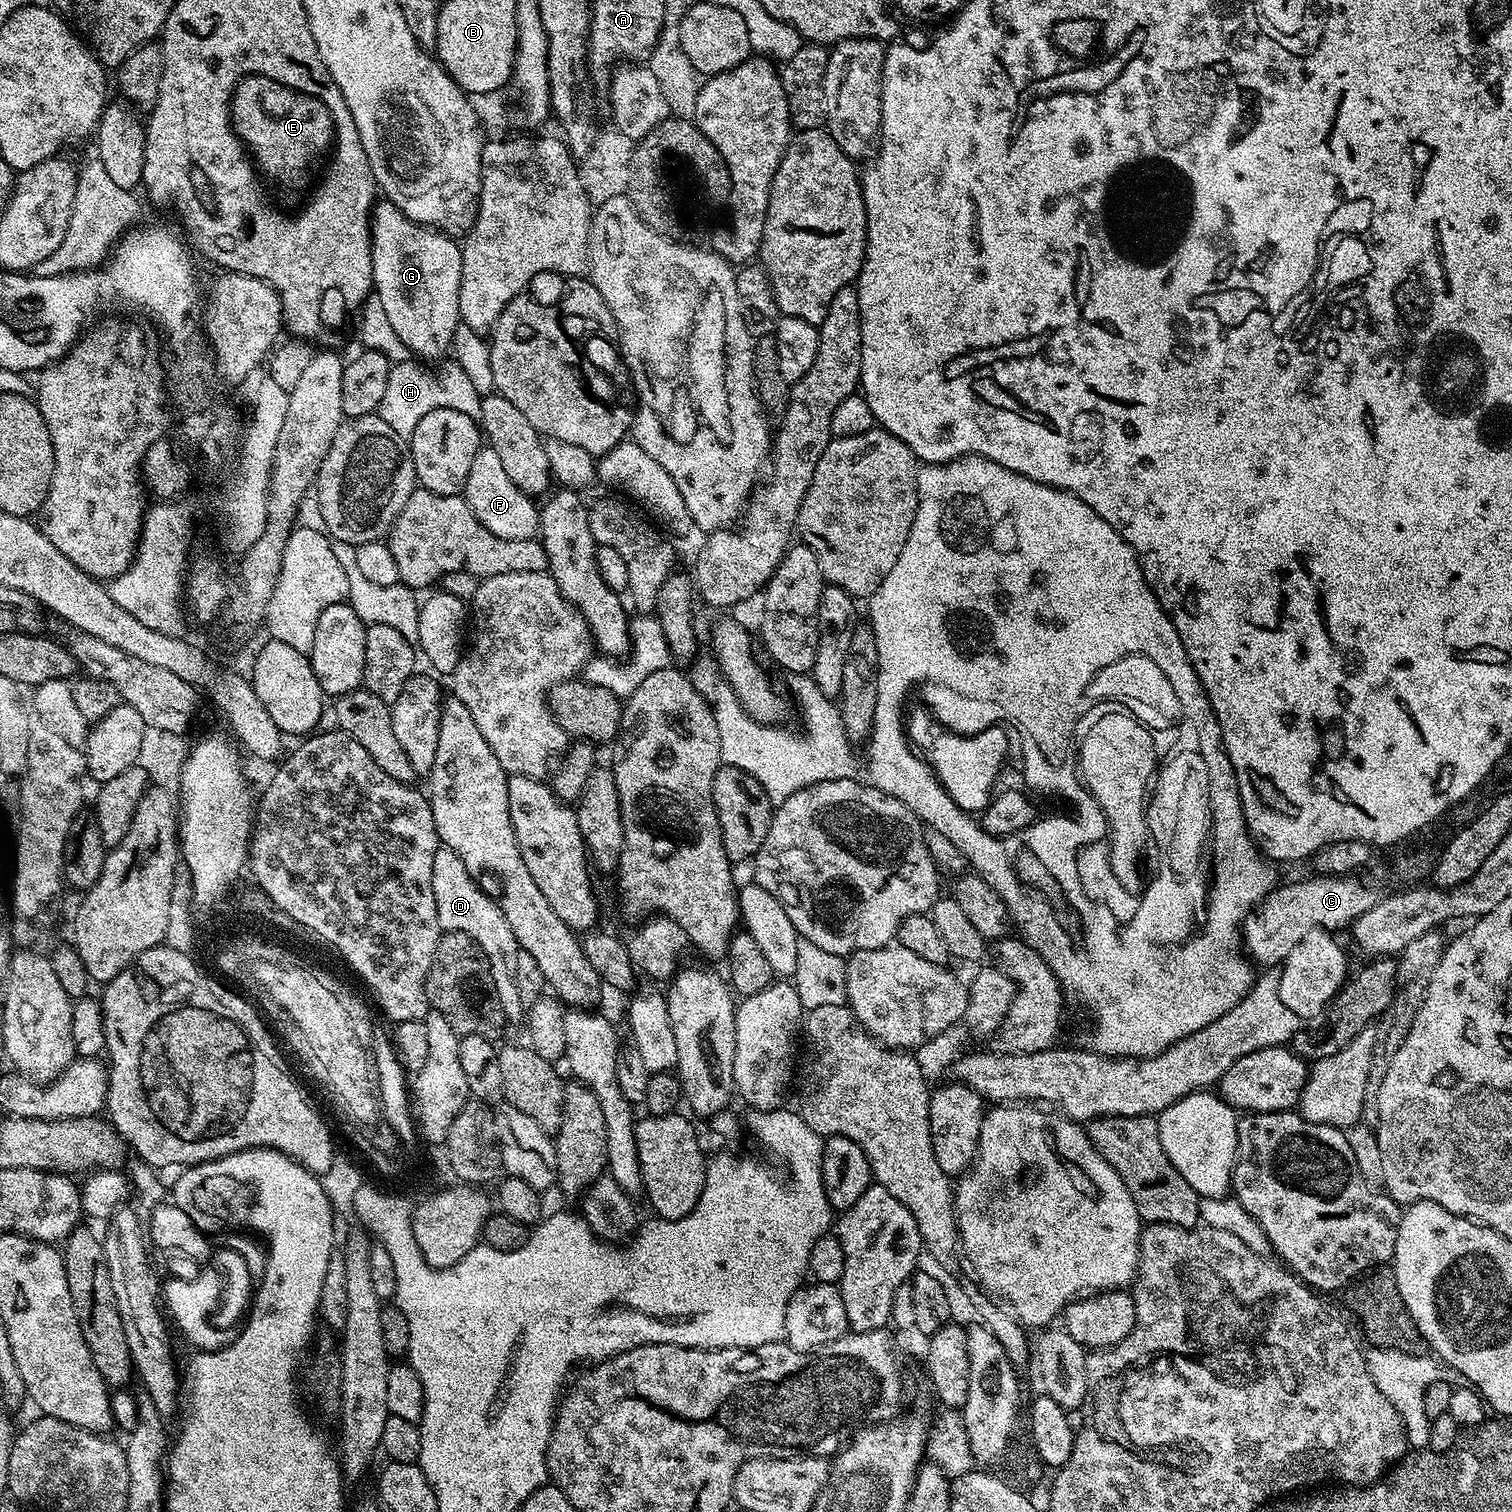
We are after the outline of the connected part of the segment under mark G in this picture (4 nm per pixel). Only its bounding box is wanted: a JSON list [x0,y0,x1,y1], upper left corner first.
[370,198,462,360]

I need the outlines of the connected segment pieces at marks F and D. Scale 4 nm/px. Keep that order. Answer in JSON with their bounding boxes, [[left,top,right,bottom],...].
[[464,446,540,540],[434,846,526,1021]]

